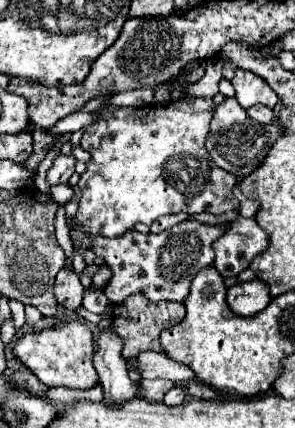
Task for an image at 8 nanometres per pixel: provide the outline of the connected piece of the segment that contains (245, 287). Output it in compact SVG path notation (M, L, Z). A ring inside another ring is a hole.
M250 280L240 282L228 288L228 306L234 314L240 316L254 316L262 312L270 304L270 288L264 280Z

